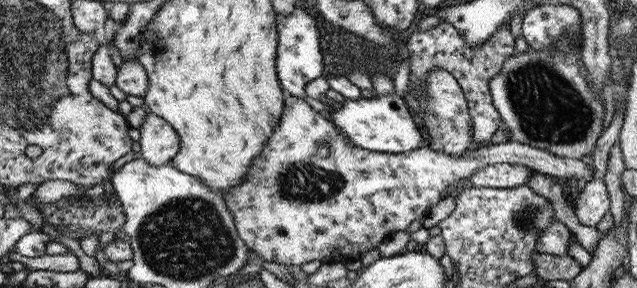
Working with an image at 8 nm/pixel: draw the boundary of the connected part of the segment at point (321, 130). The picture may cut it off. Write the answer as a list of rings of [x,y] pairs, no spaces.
[[[289,95],[284,99],[284,113],[280,117],[280,123],[276,125],[275,131],[268,137],[267,144],[264,145],[263,151],[259,156],[253,159],[252,167],[248,171],[248,175],[244,177],[245,181],[243,181],[241,185],[233,186],[233,189],[227,191],[223,197],[227,203],[229,212],[231,212],[236,221],[236,227],[240,237],[245,241],[245,246],[249,247],[249,250],[255,252],[262,260],[289,266],[301,266],[311,261],[347,264],[355,260],[360,260],[364,253],[377,249],[384,239],[396,233],[403,233],[413,221],[424,221],[431,208],[443,199],[443,193],[445,195],[450,185],[468,178],[479,168],[498,163],[524,165],[525,167],[533,169],[535,172],[541,172],[552,178],[574,177],[578,180],[581,177],[585,177],[587,183],[591,183],[594,176],[594,167],[587,166],[581,159],[557,157],[556,154],[511,140],[499,144],[486,143],[479,146],[479,148],[475,148],[475,150],[470,150],[470,153],[466,153],[466,155],[449,155],[429,148],[419,148],[412,152],[403,153],[374,152],[373,150],[363,149],[361,146],[353,145],[352,141],[340,129],[333,125],[331,121],[323,118],[322,114],[313,110],[303,98]]]

